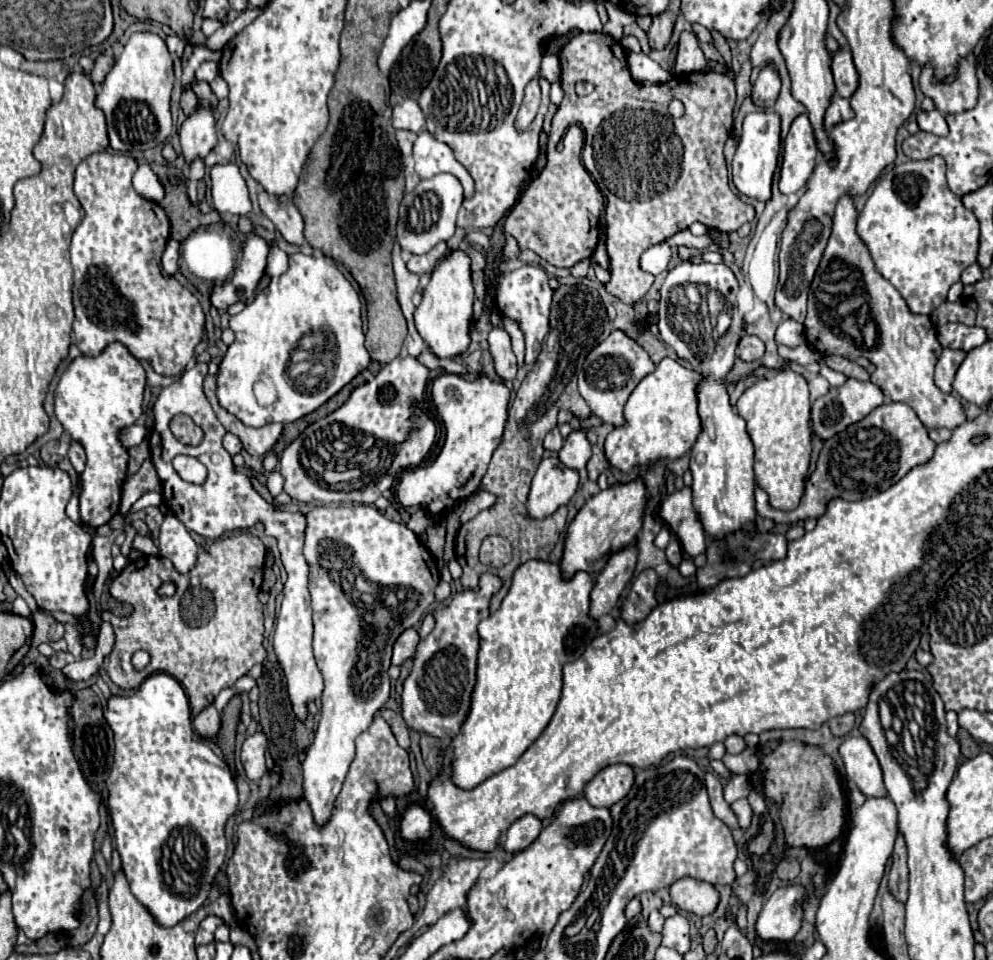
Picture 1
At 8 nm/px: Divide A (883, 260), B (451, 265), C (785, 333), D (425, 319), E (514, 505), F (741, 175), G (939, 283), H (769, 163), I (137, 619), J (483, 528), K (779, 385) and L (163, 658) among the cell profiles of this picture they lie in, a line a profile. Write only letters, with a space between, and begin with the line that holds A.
A G
B D
C
E J
F H
I L
K

